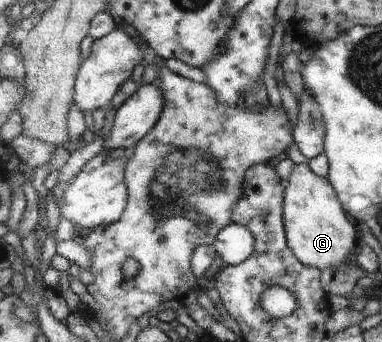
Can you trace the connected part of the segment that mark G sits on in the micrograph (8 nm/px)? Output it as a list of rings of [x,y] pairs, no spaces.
[[[310,162],[293,166],[293,174],[287,182],[285,190],[284,221],[287,228],[288,240],[291,249],[307,267],[316,267],[321,270],[335,266],[341,268],[347,260],[357,255],[361,247],[361,226],[346,212],[345,206],[339,199],[339,194],[328,178],[317,176],[311,169]]]

